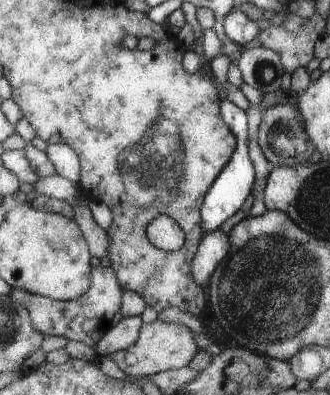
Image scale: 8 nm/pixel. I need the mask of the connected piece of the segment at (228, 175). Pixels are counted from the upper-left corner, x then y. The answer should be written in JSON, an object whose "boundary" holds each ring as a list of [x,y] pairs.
{"boundary":[[[227,99],[221,103],[221,110],[226,123],[229,124],[237,135],[237,151],[226,164],[222,173],[218,175],[213,186],[209,189],[209,193],[206,194],[205,202],[201,209],[203,228],[206,233],[218,229],[226,219],[230,219],[234,213],[238,213],[240,209],[243,209],[243,205],[250,198],[250,193],[252,193],[254,181],[256,181],[254,161],[250,159],[250,149],[248,149],[248,139],[250,139],[250,133],[248,133],[248,113],[240,109],[236,103],[232,103],[232,101]]]}

